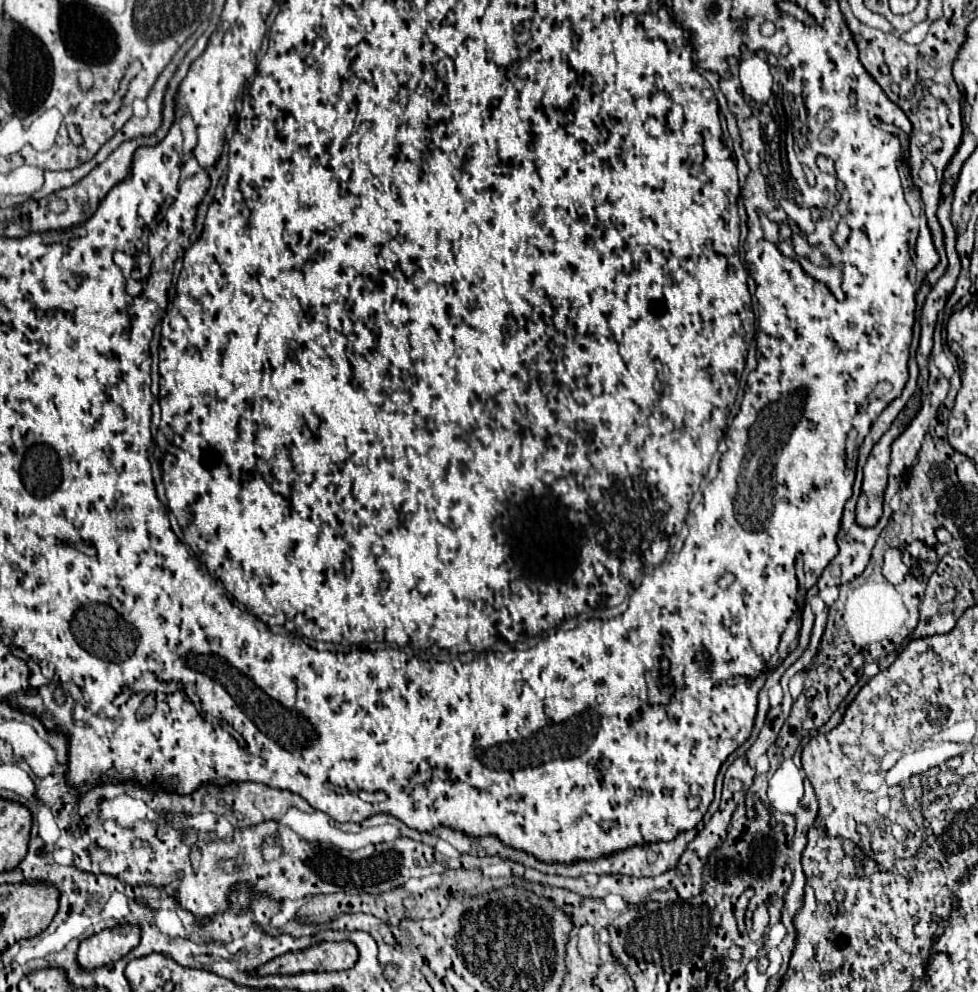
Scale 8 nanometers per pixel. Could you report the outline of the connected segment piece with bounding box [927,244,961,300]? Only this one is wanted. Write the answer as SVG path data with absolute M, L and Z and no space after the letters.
M947 244L947 258L949 258L949 268L945 272L945 276L933 286L931 294L927 296L927 300L947 300L955 288L955 282L959 278L959 272L961 272L961 260L959 260L959 254L955 250L955 244Z

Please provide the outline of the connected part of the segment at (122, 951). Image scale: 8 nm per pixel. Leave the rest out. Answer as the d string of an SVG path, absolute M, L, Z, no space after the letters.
M121 924L115 928L101 930L89 938L83 938L79 944L77 960L83 968L97 968L121 960L131 952L141 940L141 928L137 924Z

